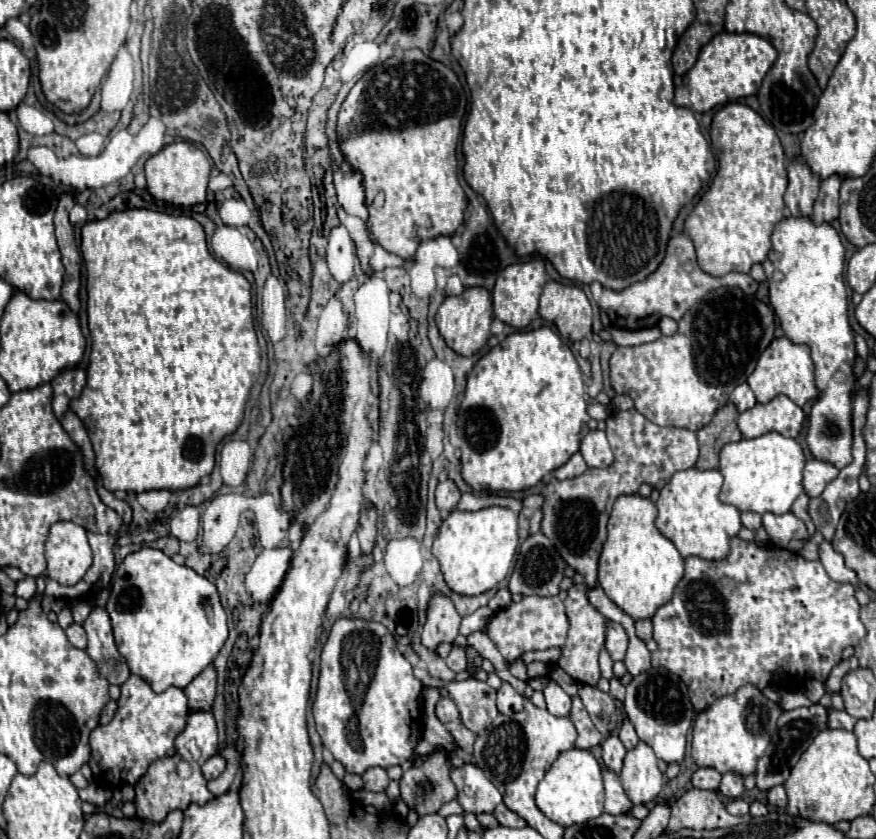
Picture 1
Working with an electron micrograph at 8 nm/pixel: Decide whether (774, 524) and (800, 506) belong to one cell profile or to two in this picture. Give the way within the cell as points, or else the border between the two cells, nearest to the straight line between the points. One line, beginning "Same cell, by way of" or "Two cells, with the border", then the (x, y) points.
Two cells, with the border (790, 512), (793, 512), (797, 517), (799, 517), (799, 519), (802, 519), (805, 522), (808, 534), (810, 536)

